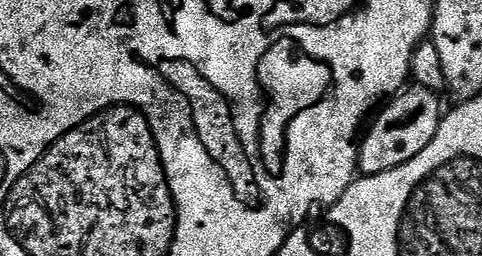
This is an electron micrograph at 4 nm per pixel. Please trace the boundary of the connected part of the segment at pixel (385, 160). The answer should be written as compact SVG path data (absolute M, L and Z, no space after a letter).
M415 85L409 86L395 96L371 120L366 134L360 139L359 174L365 176L386 173L390 169L400 167L406 161L418 157L418 153L422 153L422 149L426 149L426 145L430 145L430 141L434 141L434 133L440 127L442 110L440 111L440 103L436 99L439 99L437 92Z

